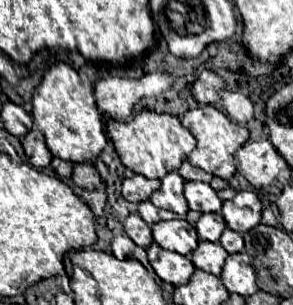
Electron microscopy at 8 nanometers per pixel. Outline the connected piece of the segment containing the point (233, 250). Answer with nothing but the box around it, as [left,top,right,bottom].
[221,228,243,254]

